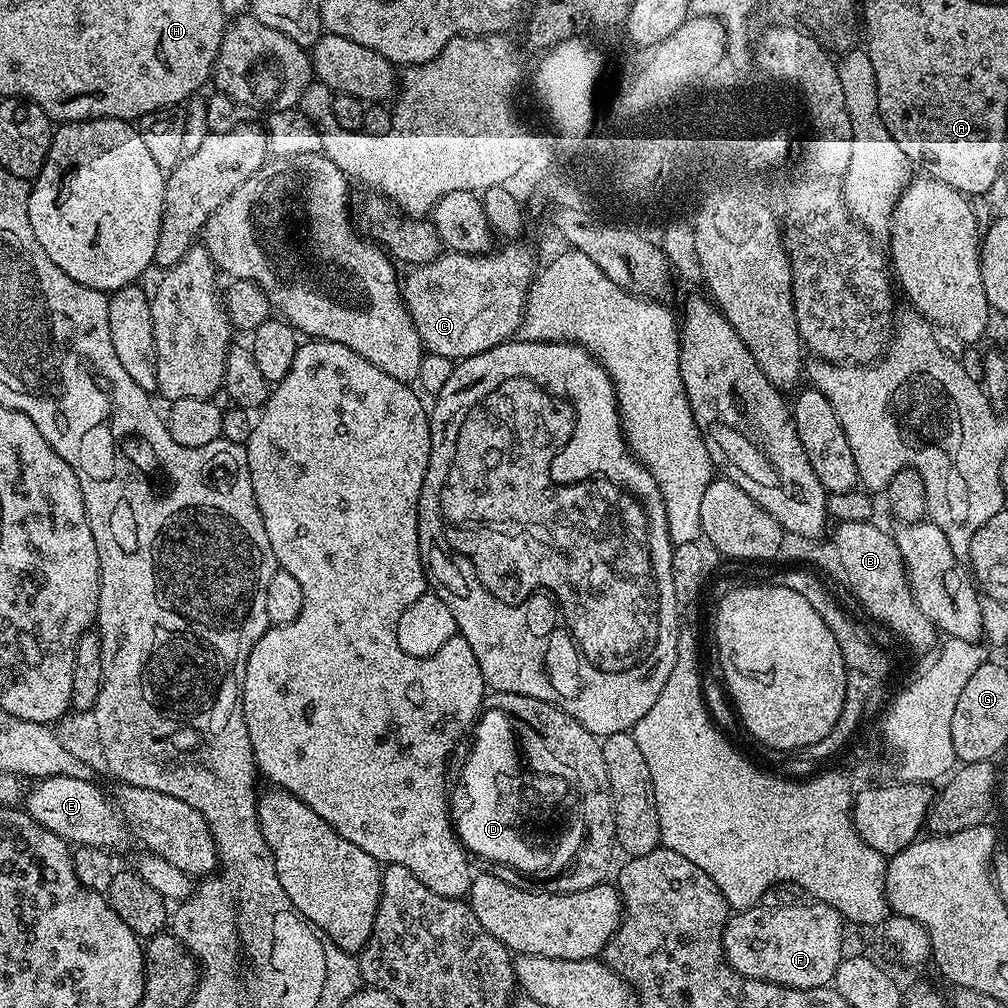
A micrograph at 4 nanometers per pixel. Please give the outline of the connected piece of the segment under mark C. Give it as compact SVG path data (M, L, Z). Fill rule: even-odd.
M508 242L501 252L473 254L445 251L434 262L417 264L402 280L404 305L420 335L420 342L431 355L444 356L453 362L505 343L521 331L528 306L528 288L538 271L536 256L524 244Z

